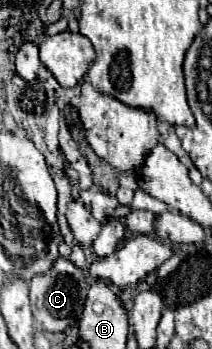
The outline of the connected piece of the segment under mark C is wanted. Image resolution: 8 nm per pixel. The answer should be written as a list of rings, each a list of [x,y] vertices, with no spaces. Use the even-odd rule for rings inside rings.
[[[59,257],[57,261],[53,261],[53,269],[49,269],[49,273],[37,273],[37,277],[31,279],[33,317],[45,331],[63,331],[65,327],[77,323],[83,311],[85,297],[87,297],[85,275],[79,267],[75,267],[65,257]]]

